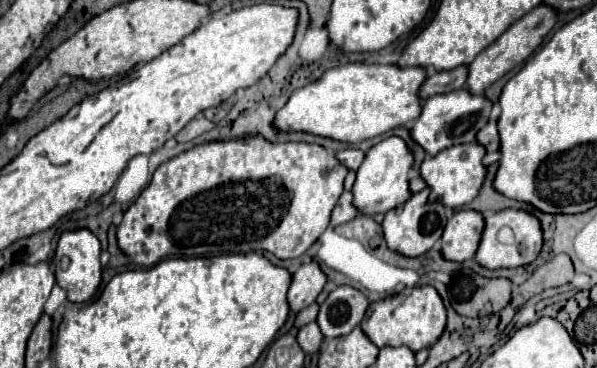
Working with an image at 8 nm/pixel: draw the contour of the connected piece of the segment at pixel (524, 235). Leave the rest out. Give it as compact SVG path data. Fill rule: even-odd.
M500 210L500 212L486 212L484 214L484 230L482 230L482 240L478 244L474 260L488 268L488 270L498 270L498 268L516 268L516 266L526 266L536 260L542 248L542 234L540 234L540 222L524 212L524 210ZM502 228L510 228L514 238L512 242L504 244L498 240L498 232Z

